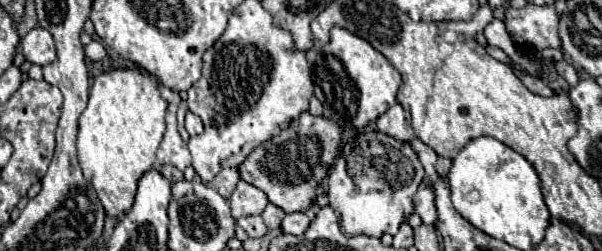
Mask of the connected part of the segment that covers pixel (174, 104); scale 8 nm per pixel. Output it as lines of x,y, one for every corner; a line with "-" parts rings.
162,87
160,93
166,99
168,109
166,109
166,133
164,133
164,139
158,147
158,151
156,151
156,161
158,161
158,165
170,163
170,165
184,171
190,165
190,151
176,129
176,109
180,105
180,95
166,89
166,87

